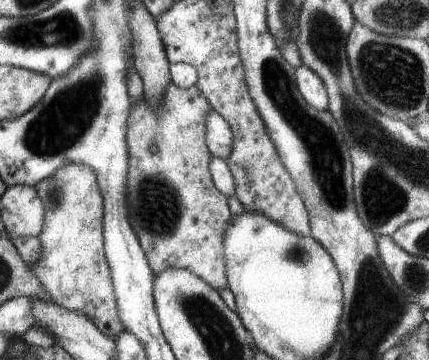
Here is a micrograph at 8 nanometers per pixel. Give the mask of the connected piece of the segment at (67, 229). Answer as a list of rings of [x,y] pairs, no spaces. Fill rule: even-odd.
[[[71,164],[61,167],[59,171],[45,177],[34,186],[43,201],[45,216],[43,229],[39,233],[41,255],[31,263],[33,275],[41,282],[43,289],[49,293],[53,302],[64,309],[77,311],[91,319],[97,328],[115,342],[119,333],[126,332],[120,313],[117,313],[116,295],[113,293],[112,271],[104,250],[104,197],[100,190],[97,174],[91,167]]]

